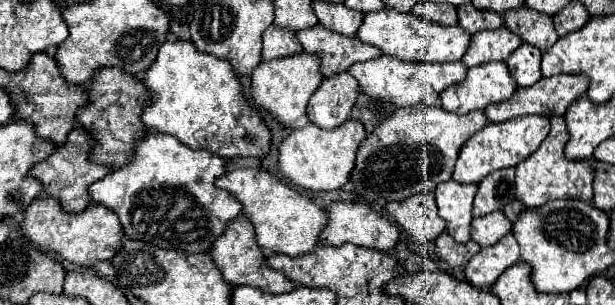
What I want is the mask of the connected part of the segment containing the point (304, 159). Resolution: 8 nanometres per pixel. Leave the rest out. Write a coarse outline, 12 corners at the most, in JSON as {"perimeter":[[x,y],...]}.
{"perimeter":[[364,126],[292,130],[278,170],[304,190],[336,190],[354,168]]}

